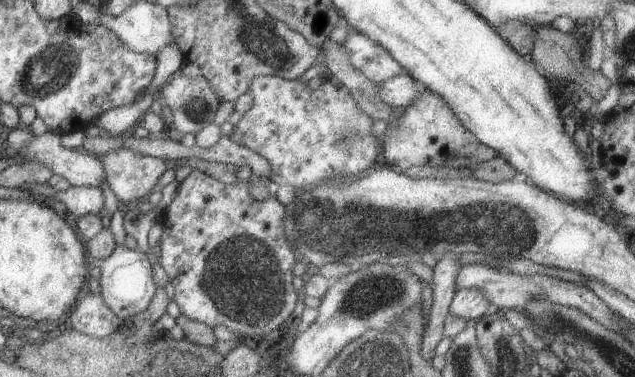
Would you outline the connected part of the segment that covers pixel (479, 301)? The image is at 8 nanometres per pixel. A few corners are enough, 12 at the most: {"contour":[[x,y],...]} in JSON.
{"contour":[[455,291],[449,315],[477,323],[491,311],[481,291]]}

